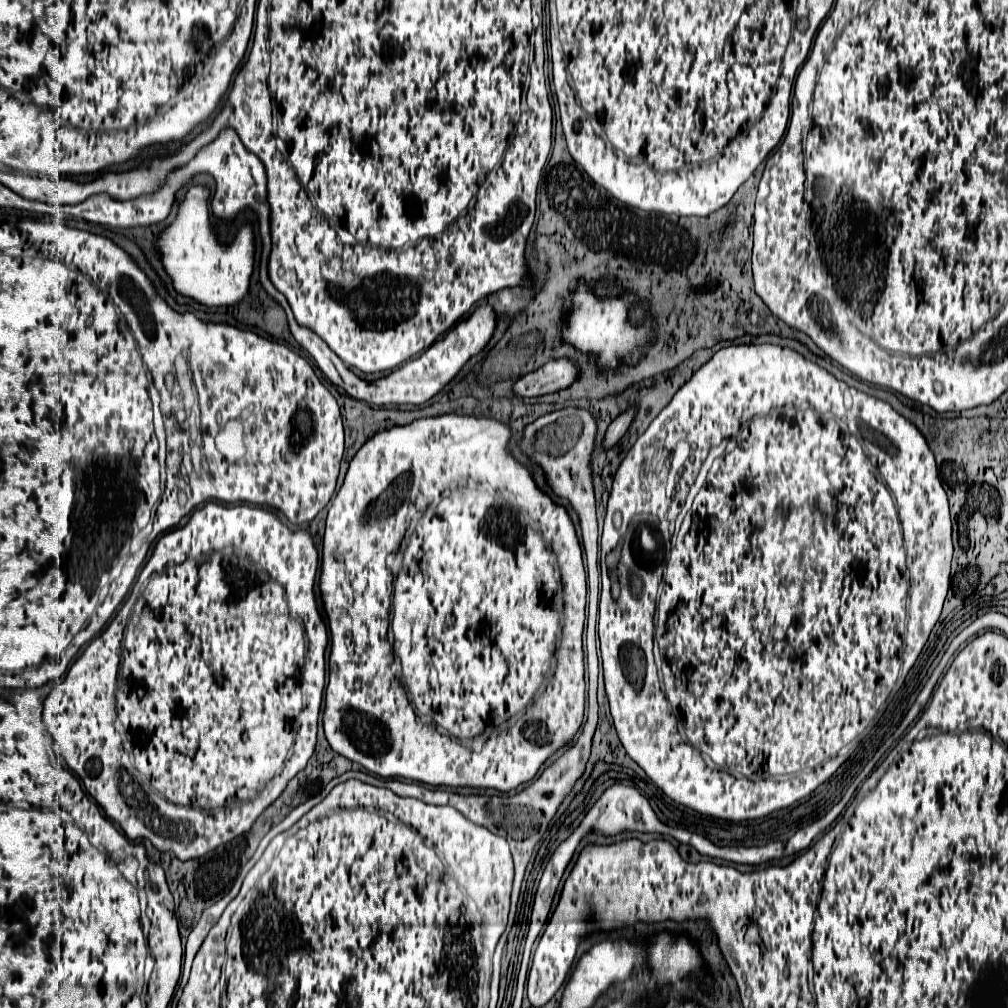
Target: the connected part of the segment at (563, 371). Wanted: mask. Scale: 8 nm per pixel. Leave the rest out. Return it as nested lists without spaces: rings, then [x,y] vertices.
[[[556,359],[546,363],[534,373],[520,377],[514,383],[514,395],[518,397],[540,397],[568,387],[576,377],[576,367],[568,359]]]

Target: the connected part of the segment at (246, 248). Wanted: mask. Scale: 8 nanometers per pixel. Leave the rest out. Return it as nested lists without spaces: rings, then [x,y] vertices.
[[[190,187],[186,193],[186,199],[180,205],[176,221],[160,233],[158,239],[158,251],[162,253],[162,263],[166,273],[172,277],[174,289],[186,297],[192,297],[194,301],[202,305],[236,305],[242,301],[242,297],[248,291],[248,281],[252,275],[252,265],[254,265],[254,235],[252,227],[242,227],[236,235],[236,241],[232,245],[220,245],[210,229],[210,211],[208,211],[208,191],[202,187]]]

